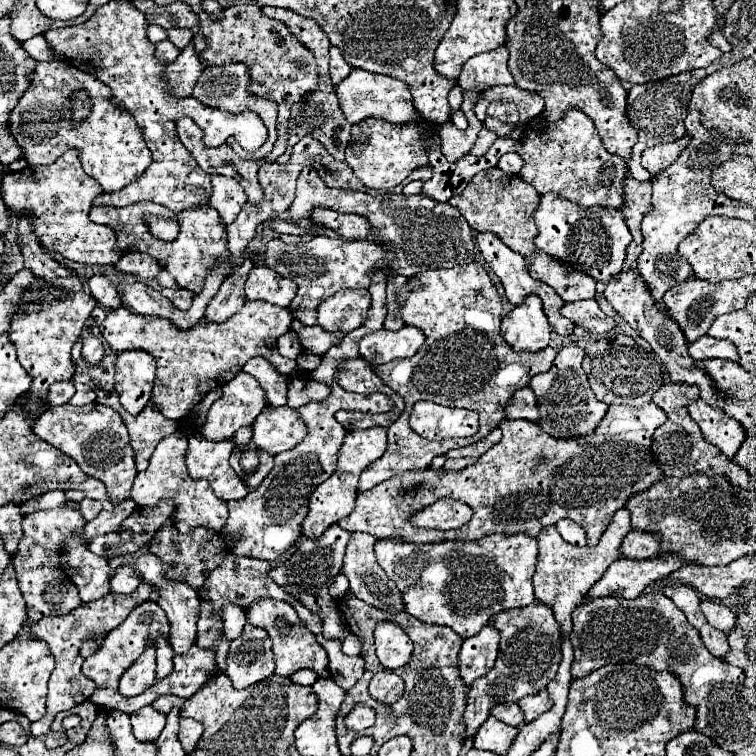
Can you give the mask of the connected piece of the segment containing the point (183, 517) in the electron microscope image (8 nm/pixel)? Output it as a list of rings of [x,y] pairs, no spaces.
[[[180,432],[164,438],[156,446],[156,450],[150,458],[150,466],[136,476],[134,488],[132,488],[132,500],[138,506],[154,506],[156,502],[160,502],[164,498],[172,498],[176,502],[174,526],[178,528],[178,532],[190,532],[198,526],[218,532],[226,524],[226,516],[228,516],[226,502],[222,502],[214,496],[214,492],[206,480],[192,480],[188,476],[186,464],[184,464],[186,448],[188,448],[188,440]]]

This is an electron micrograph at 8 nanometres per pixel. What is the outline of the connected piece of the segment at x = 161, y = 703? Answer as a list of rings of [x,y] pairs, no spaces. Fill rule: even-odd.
[[[158,696],[158,700],[154,700],[152,706],[154,706],[158,712],[168,714],[168,712],[170,712],[170,706],[182,708],[182,704],[184,704],[184,700],[178,698],[178,696]]]

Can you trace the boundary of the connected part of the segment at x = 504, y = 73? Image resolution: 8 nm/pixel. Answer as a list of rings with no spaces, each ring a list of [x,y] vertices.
[[[500,46],[492,52],[484,52],[484,54],[474,56],[464,64],[462,74],[458,78],[458,86],[462,88],[462,92],[470,92],[470,90],[484,92],[484,90],[498,86],[498,84],[512,86],[514,78],[508,72],[506,62],[508,62],[506,46]]]

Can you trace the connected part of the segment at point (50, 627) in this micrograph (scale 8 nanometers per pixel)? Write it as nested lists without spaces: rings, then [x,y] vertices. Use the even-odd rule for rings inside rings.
[[[140,582],[140,586],[132,594],[110,592],[110,594],[106,594],[106,598],[82,604],[82,606],[78,606],[76,610],[72,610],[66,616],[48,616],[48,618],[42,618],[42,622],[34,624],[32,632],[34,632],[34,636],[38,636],[40,640],[44,640],[50,646],[50,650],[52,650],[52,654],[56,658],[56,668],[54,668],[54,672],[50,676],[50,682],[48,682],[48,694],[50,698],[47,700],[46,714],[40,720],[31,723],[31,736],[47,735],[58,712],[66,712],[66,710],[70,710],[70,708],[86,702],[92,696],[94,682],[88,676],[82,674],[82,662],[84,662],[84,658],[80,656],[82,644],[86,640],[98,640],[98,642],[102,642],[114,628],[118,628],[118,624],[122,624],[122,620],[126,620],[126,616],[138,604],[150,600],[150,594],[152,594],[150,584]]]

